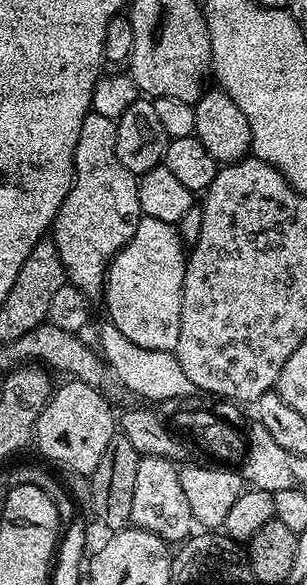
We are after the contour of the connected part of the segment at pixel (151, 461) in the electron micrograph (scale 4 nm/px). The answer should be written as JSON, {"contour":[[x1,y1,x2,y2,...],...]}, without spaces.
{"contour":[[143,456,136,471,136,491,132,491,130,525,135,529,152,531,167,543,185,541,196,525,192,507,188,507,188,498,180,487,178,470,179,466,166,457]]}

